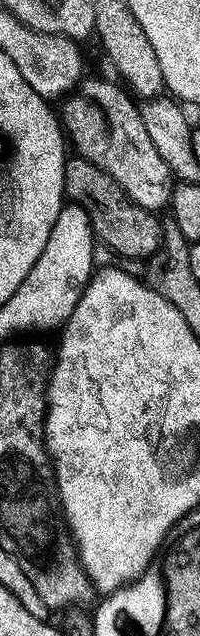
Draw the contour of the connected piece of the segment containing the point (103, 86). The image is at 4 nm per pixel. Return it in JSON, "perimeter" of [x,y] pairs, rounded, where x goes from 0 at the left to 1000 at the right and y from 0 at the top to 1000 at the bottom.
{"perimeter":[[[430,123],[305,159],[300,193],[385,244],[555,277],[620,299],[630,313],[790,336],[845,322],[880,285],[850,275],[840,255],[760,230],[695,165],[670,162],[675,153],[605,131]]]}

